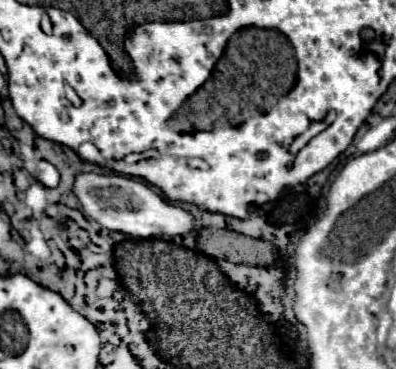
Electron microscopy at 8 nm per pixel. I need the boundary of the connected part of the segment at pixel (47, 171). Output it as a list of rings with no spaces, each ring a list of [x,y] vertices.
[[[41,160],[41,162],[37,162],[35,178],[37,178],[41,184],[45,184],[45,186],[55,188],[55,186],[59,184],[59,170],[57,170],[57,168],[55,168],[51,162]]]

